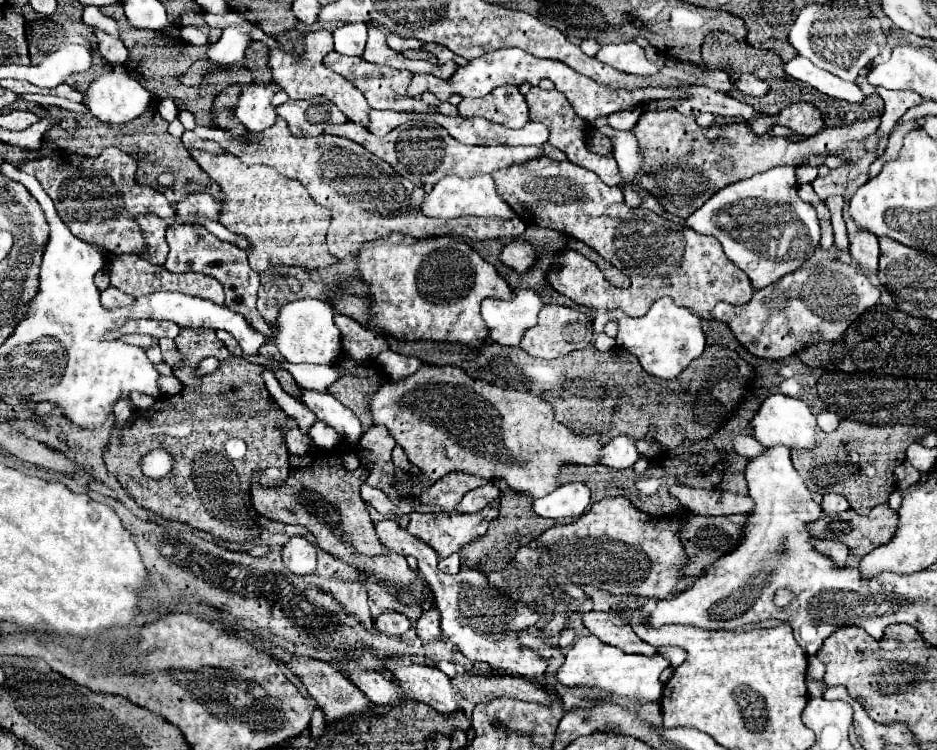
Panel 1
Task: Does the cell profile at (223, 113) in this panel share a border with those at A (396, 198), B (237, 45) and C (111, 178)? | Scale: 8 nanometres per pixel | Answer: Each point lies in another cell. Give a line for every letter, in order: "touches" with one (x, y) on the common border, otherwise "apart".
A: touches (228, 132)
B: apart
C: apart

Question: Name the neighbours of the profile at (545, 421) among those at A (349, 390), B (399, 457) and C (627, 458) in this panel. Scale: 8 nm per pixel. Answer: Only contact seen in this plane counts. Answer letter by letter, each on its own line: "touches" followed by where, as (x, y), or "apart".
A: touches (369, 401)
B: touches (406, 456)
C: touches (600, 454)

